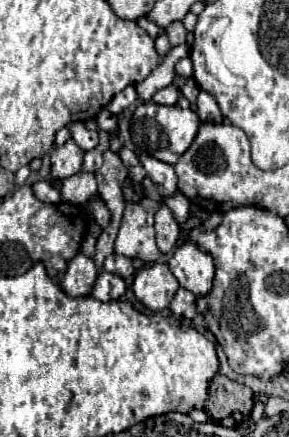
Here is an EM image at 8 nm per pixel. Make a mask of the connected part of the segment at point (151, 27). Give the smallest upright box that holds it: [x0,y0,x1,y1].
[137,19,163,39]

